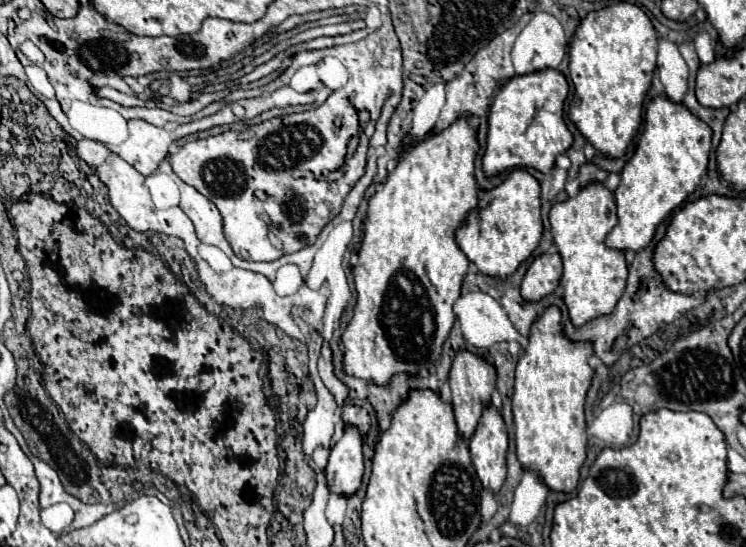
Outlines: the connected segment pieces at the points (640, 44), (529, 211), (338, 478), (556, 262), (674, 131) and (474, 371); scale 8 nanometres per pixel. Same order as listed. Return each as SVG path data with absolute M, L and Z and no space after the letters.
M615 3L601 11L591 11L577 27L569 49L569 73L575 83L575 95L569 103L569 119L593 149L609 159L623 157L631 139L641 127L643 99L651 87L657 59L657 33L649 17L633 3Z
M513 169L499 187L483 193L477 209L473 209L465 225L457 229L457 245L467 259L477 265L479 273L507 279L539 247L541 233L539 181L525 169Z
M347 427L343 437L331 447L325 477L331 493L351 497L361 487L363 479L363 451L357 427Z
M539 255L527 269L523 283L521 283L521 295L527 301L539 301L545 295L551 295L561 279L563 265L561 257L555 255Z
M655 97L647 105L645 127L643 127L643 133L639 137L635 155L629 159L629 163L621 171L621 183L619 183L619 187L615 191L619 223L609 233L607 247L623 251L623 253L625 251L633 251L633 253L643 251L651 243L657 227L665 221L665 217L671 211L675 211L677 207L681 207L691 193L695 193L701 177L707 171L709 151L711 151L711 129L701 119L691 115L685 105L673 103L667 97Z
M461 351L453 359L451 373L449 373L449 385L451 385L451 393L453 393L453 413L455 413L459 435L463 439L471 439L471 435L475 433L475 427L481 419L483 409L491 401L491 393L495 389L495 367L479 355L473 355L469 351Z

